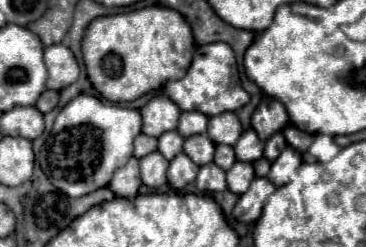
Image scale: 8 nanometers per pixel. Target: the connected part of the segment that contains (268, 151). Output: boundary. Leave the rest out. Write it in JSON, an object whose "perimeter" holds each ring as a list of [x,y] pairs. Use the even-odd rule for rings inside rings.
{"perimeter":[[[275,133],[271,139],[267,139],[263,155],[265,155],[265,159],[275,161],[275,159],[277,159],[277,155],[279,155],[279,153],[281,153],[285,147],[287,147],[287,141],[285,141],[283,133]]]}

